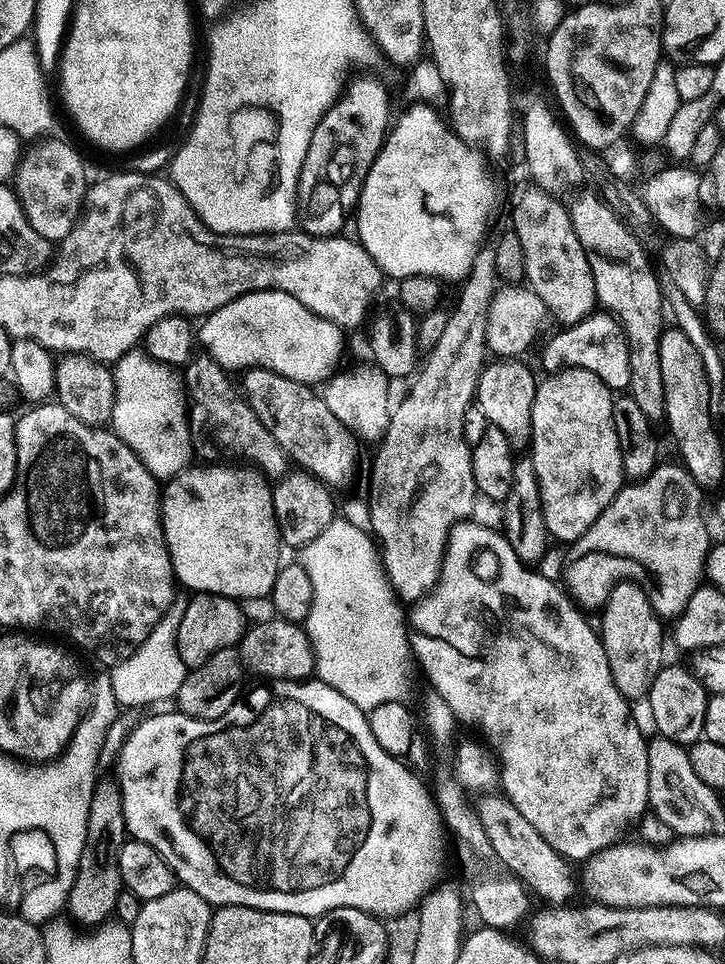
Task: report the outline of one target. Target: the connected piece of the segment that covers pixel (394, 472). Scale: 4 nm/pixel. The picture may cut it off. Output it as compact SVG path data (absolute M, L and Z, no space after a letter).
M495 247L477 248L472 268L460 285L462 286L460 297L456 300L456 309L453 307L449 311L446 334L442 334L442 338L438 338L436 345L427 353L426 363L419 367L411 381L413 384L408 397L397 408L395 405L391 409L388 429L378 441L380 449L376 452L372 464L372 481L368 484L368 492L366 491L372 523L370 532L378 545L379 560L388 585L401 601L419 602L432 592L440 579L440 568L452 528L473 515L472 507L478 501L472 445L468 443L464 424L468 421L469 412L473 411L478 378L488 352L486 322L490 302L498 290Z

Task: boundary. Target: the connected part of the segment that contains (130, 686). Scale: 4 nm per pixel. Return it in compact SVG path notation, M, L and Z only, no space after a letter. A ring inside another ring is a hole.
M177 593L172 604L168 607L163 618L148 632L147 638L137 645L128 655L125 655L115 667L112 666L111 690L115 700L124 708L143 708L148 704L171 701L175 699L182 682L188 673L185 663L177 650L177 628L186 612L189 597L185 593ZM184 594L184 595L182 595Z

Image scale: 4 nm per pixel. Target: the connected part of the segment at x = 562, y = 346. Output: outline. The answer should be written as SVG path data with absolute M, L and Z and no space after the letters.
M603 310L593 311L591 316L582 318L576 324L559 329L557 336L548 340L544 348L544 372L551 374L564 368L581 368L590 370L590 374L598 374L602 382L613 390L624 390L630 382L630 354L628 343L620 323Z

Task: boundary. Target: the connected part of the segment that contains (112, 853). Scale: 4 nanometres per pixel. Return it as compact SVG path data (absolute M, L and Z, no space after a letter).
M97 779L96 788L90 798L90 814L86 818L86 842L82 846L82 858L78 858L74 886L70 886L66 905L66 912L78 923L99 926L115 913L116 899L122 891L116 855L125 839L126 829L119 787L113 779Z

